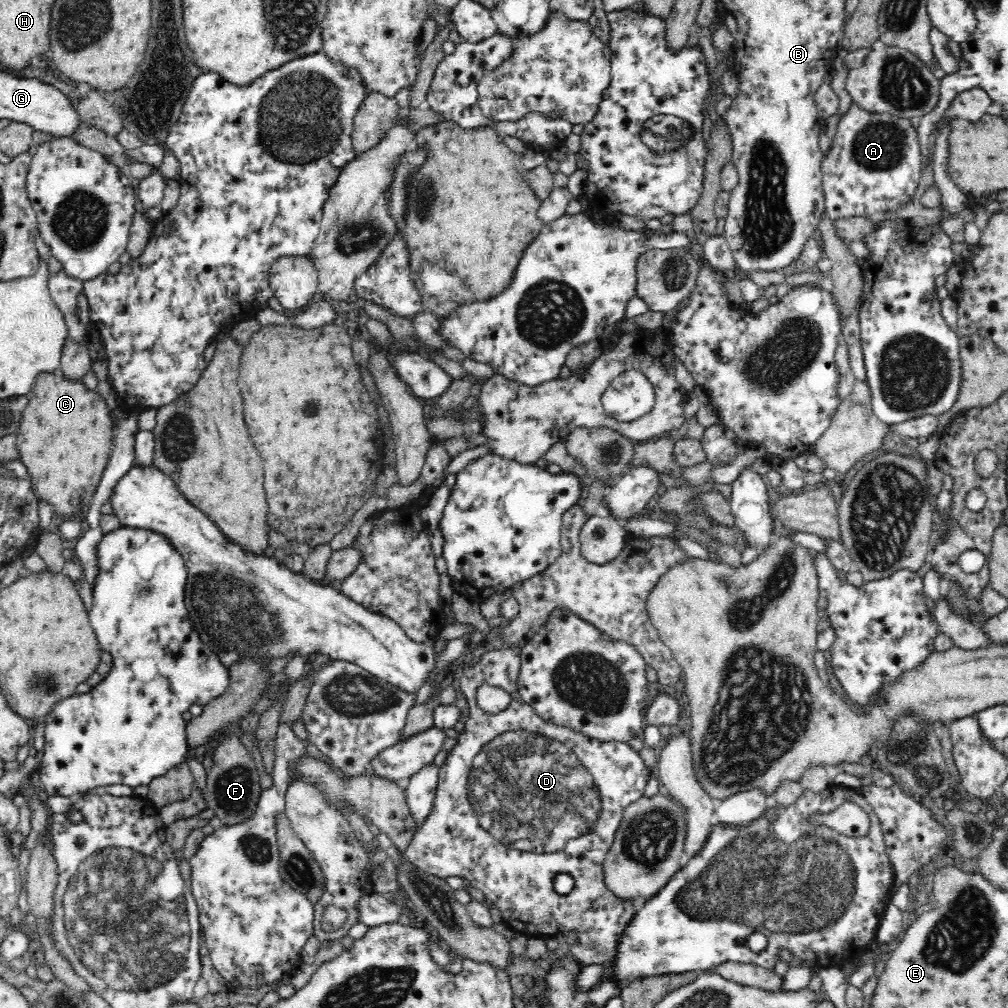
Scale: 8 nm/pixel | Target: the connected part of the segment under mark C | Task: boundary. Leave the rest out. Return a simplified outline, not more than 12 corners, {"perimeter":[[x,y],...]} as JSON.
{"perimeter":[[39,374],[16,434],[54,516],[90,502],[112,453],[108,408]]}

